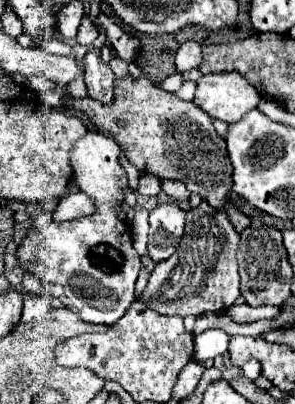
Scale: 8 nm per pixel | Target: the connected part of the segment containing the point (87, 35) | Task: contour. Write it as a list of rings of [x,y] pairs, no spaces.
[[[85,16],[83,22],[81,22],[81,28],[79,28],[79,32],[77,32],[77,40],[79,40],[79,44],[91,44],[91,42],[97,38],[97,34],[99,34],[97,26]]]

